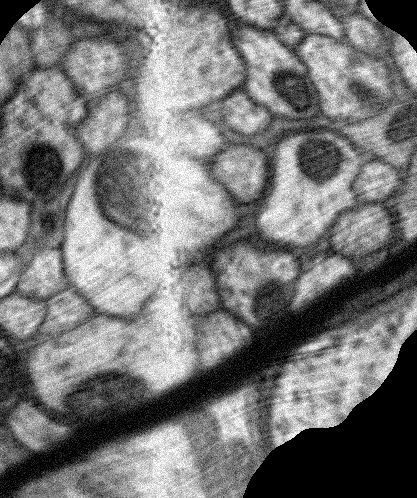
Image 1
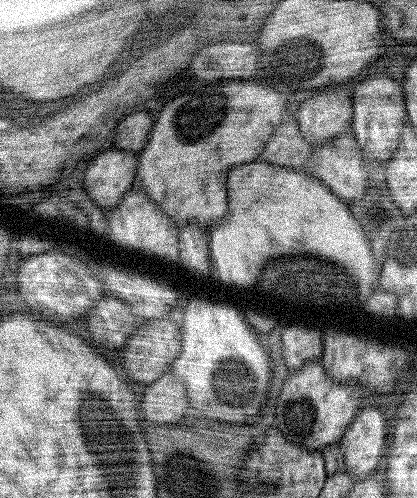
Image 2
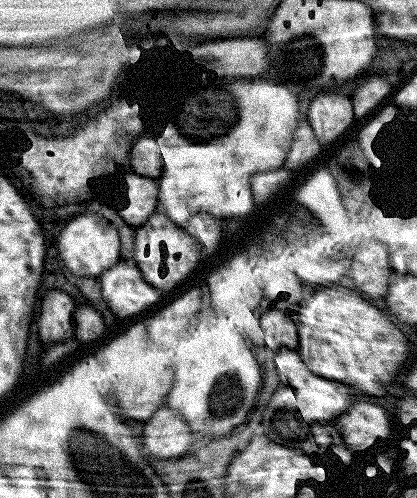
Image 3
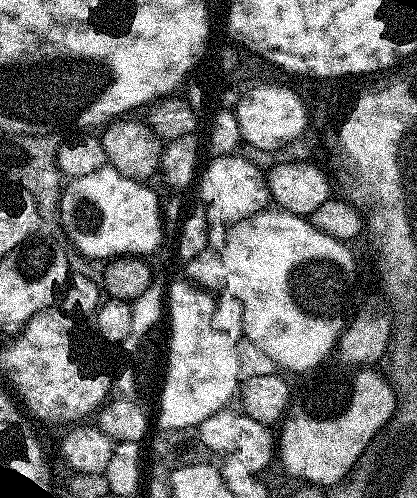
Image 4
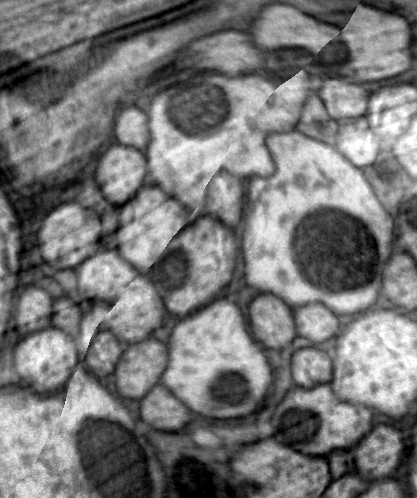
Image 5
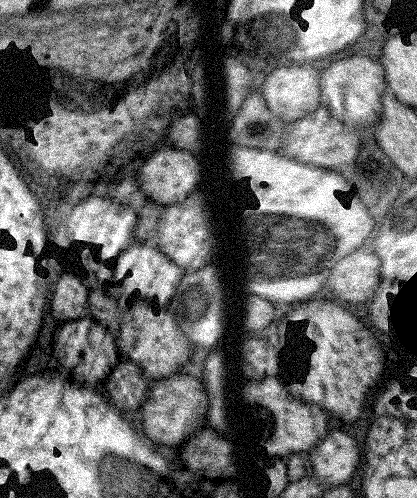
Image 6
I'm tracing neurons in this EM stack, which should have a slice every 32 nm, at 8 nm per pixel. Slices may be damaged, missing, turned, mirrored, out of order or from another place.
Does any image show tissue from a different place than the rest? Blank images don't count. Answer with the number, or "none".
none

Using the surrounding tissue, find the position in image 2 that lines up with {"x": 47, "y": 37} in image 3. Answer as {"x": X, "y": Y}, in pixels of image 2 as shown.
{"x": 40, "y": 26}

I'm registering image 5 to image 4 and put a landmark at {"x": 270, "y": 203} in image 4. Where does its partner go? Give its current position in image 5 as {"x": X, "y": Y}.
{"x": 146, "y": 183}

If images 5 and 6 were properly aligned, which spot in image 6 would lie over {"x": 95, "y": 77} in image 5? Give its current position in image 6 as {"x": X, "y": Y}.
{"x": 153, "y": 85}

